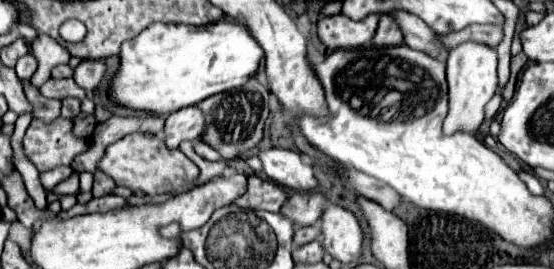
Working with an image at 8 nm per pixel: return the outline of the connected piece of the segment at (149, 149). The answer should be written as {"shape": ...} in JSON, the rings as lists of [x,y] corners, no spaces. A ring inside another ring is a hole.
{"shape":[[[129,134],[107,146],[99,170],[109,174],[117,186],[141,190],[143,194],[165,194],[171,190],[185,190],[199,176],[199,168],[181,152],[169,150],[163,140],[149,134]]]}

